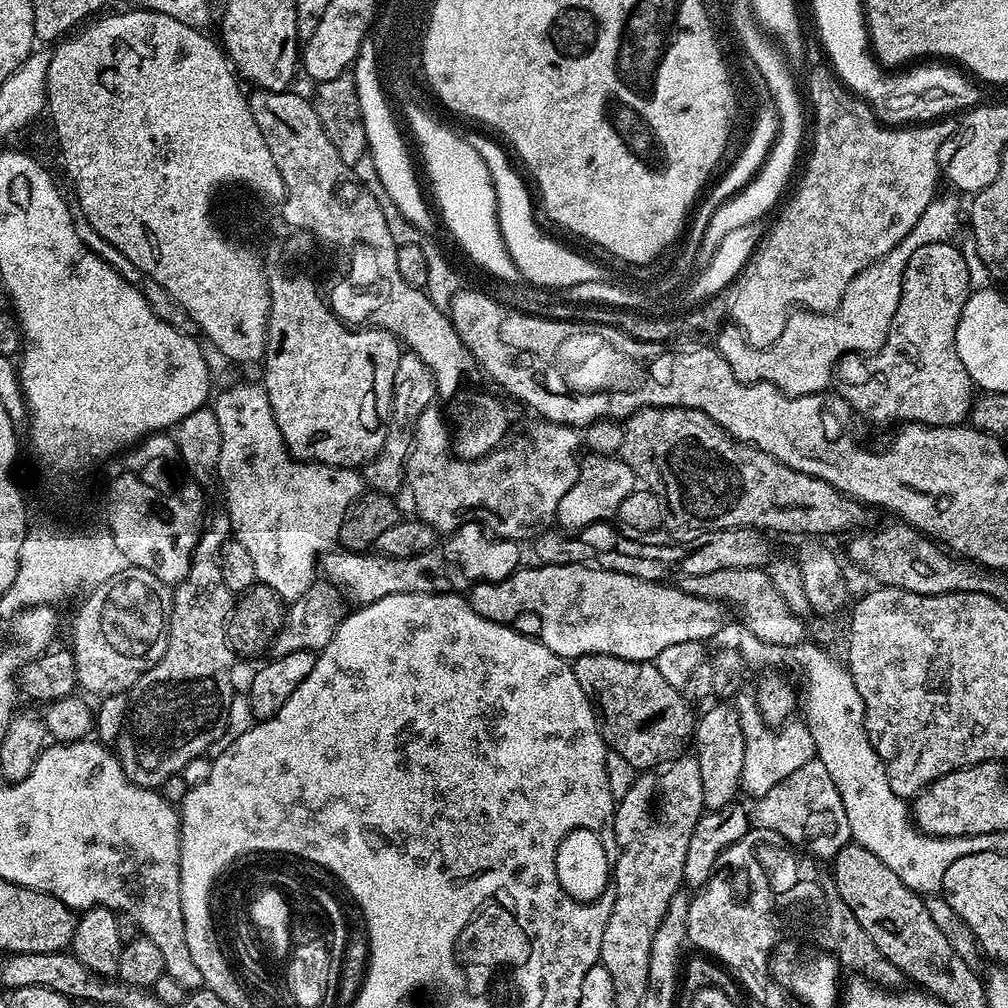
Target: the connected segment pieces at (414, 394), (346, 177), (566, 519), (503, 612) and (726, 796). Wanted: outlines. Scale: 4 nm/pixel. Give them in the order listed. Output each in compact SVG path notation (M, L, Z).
M404 350L398 358L398 370L394 370L392 387L392 407L386 421L388 432L384 436L384 446L373 460L362 468L362 480L371 491L381 492L383 496L395 497L406 480L408 456L412 453L412 441L416 439L418 418L437 399L436 383L432 372L418 358L418 354Z
M296 90L286 92L253 91L248 96L248 105L254 114L254 122L258 122L258 130L262 130L262 138L266 138L266 146L270 146L270 154L278 166L278 174L282 174L284 183L283 211L288 225L293 230L309 233L316 237L324 232L324 237L332 236L332 244L336 240L368 240L376 252L380 252L380 268L388 272L393 282L399 281L398 262L396 261L397 237L390 234L390 226L386 226L386 218L378 206L377 200L358 182L353 165L342 162L338 158L338 150L326 138L326 130L322 130L322 122L318 122L318 114L314 110L311 99L307 95L299 96Z
M585 455L580 461L580 473L574 486L570 486L570 490L566 490L566 495L562 497L562 502L558 502L555 523L560 523L561 525L557 525L564 530L580 530L576 528L588 528L591 524L600 524L611 516L613 519L619 513L622 498L626 498L626 494L630 494L637 487L638 481L634 470L630 470L630 466L626 466L626 462L620 459L619 455Z
M541 564L531 567L521 567L496 583L476 582L478 584L473 586L470 595L471 606L475 612L482 614L482 618L490 618L499 624L511 623L519 611L534 612L540 618L540 641L554 654L565 658L610 654L627 660L652 662L658 654L662 654L662 650L666 650L666 646L674 646L677 642L708 642L711 636L719 634L724 624L725 609L717 601L691 596L679 586L667 588L664 584L655 584L652 578L640 580L624 572L611 572L588 564Z
M716 704L705 716L696 721L694 755L698 762L698 774L702 774L702 798L705 809L721 808L733 803L741 795L742 761L746 758L746 746L742 738L740 713L728 704Z

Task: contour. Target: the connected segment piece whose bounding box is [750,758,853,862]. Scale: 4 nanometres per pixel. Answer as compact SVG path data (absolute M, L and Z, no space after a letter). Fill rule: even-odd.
M813 758L806 762L806 766L798 766L790 778L782 778L774 790L766 790L766 794L755 801L756 805L751 805L750 820L757 829L780 836L784 840L789 840L792 844L797 844L800 848L805 848L812 855L820 860L831 862L836 855L841 852L846 845L853 843L850 821L846 819L846 809L842 807L842 798L838 794L838 786L834 786L834 778L826 771L826 766L818 758Z

